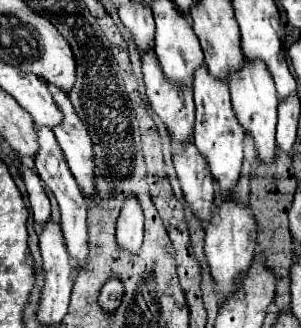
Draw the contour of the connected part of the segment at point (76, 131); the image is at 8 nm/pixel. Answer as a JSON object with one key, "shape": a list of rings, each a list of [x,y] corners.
{"shape":[[[47,84],[49,92],[57,104],[57,108],[63,112],[61,124],[53,128],[55,138],[65,154],[65,160],[71,168],[71,174],[75,176],[79,188],[83,190],[85,196],[95,194],[95,184],[93,184],[93,144],[87,134],[87,128],[79,120],[79,116],[73,110],[73,104],[69,102],[69,96],[61,90],[55,88],[53,84]]]}

